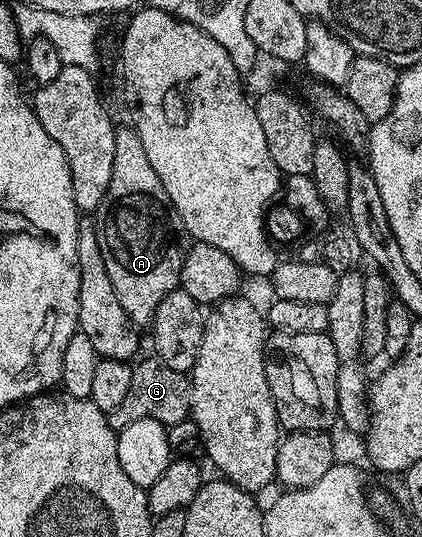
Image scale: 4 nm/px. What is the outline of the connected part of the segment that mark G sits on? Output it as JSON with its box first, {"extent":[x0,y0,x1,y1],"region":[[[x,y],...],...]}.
{"extent":[107,356,191,432],"region":[[[150,356],[144,362],[136,361],[131,366],[129,393],[117,408],[107,414],[107,422],[111,429],[118,432],[124,430],[133,420],[152,418],[170,428],[189,418],[191,413],[191,384],[187,374],[169,368],[158,357]]]}

